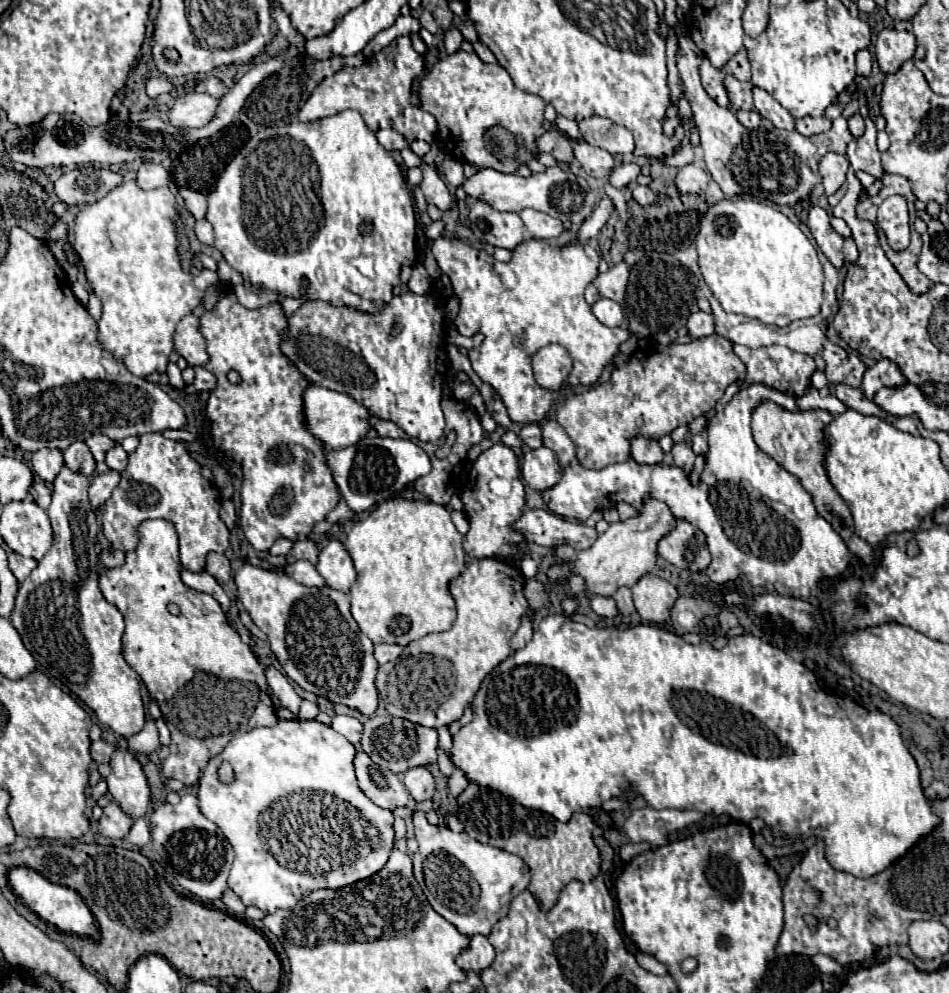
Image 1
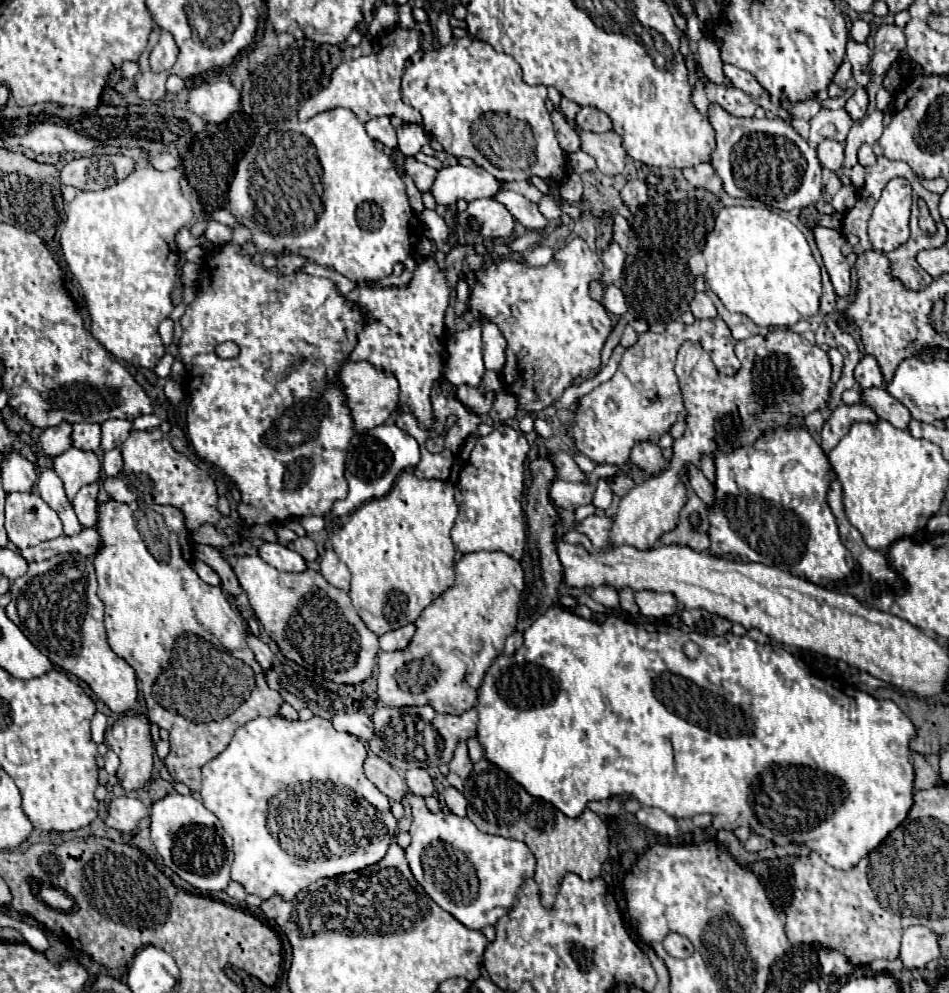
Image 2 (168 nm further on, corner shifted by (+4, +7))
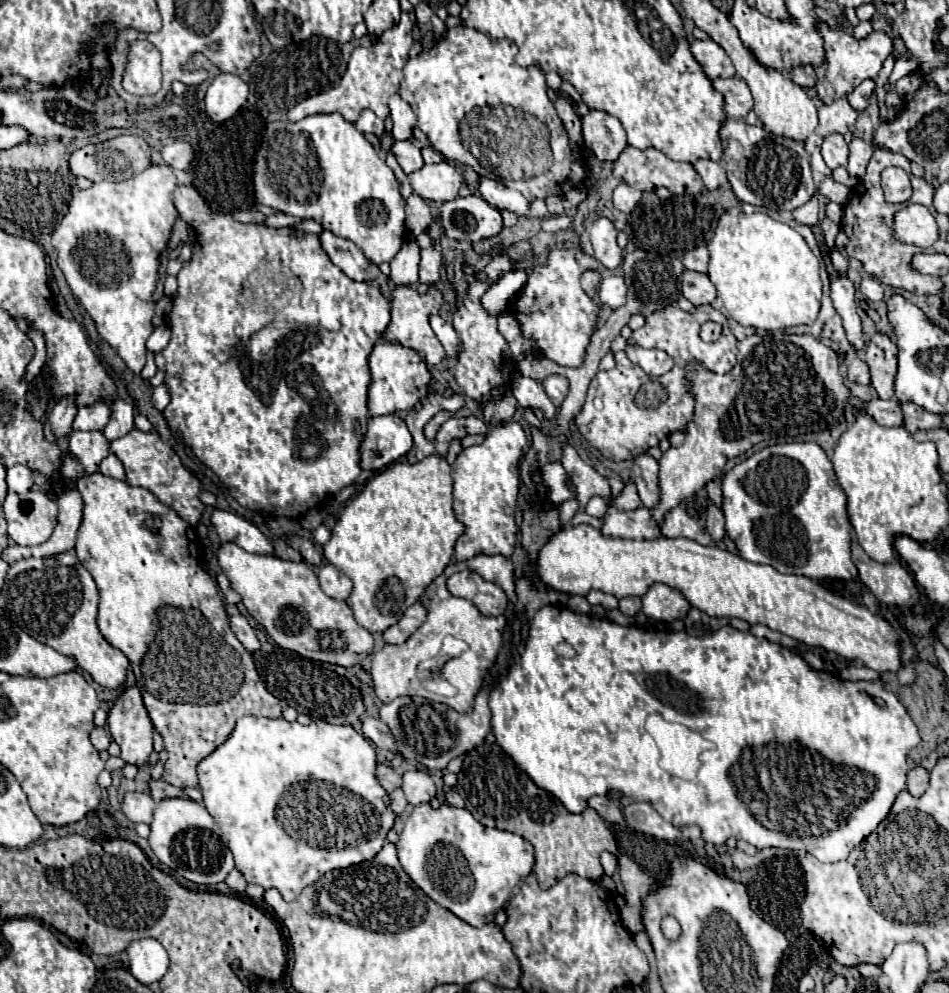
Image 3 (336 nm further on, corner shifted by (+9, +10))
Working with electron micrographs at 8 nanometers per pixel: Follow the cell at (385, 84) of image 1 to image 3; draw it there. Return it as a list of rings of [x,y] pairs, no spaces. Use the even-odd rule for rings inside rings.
[[[402,12],[400,22],[386,30],[376,42],[374,46],[370,48],[356,48],[350,62],[348,62],[348,68],[342,76],[342,82],[324,92],[324,94],[316,94],[316,96],[310,96],[306,98],[304,102],[296,104],[294,108],[288,110],[288,120],[290,122],[298,122],[306,116],[312,116],[312,114],[332,114],[332,112],[340,112],[344,116],[344,120],[348,122],[356,122],[358,120],[358,114],[364,110],[364,108],[370,108],[378,118],[386,118],[390,114],[388,110],[388,98],[390,94],[398,92],[398,86],[400,86],[400,80],[402,80],[402,68],[406,64],[406,60],[409,59],[409,50],[414,43],[412,37],[413,23],[411,22],[408,13]]]

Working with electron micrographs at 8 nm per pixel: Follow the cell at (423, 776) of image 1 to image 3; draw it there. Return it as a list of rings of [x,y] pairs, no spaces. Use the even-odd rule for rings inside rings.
[[[408,770],[404,774],[404,784],[402,784],[402,790],[406,794],[406,800],[412,804],[412,806],[418,806],[418,804],[426,804],[434,798],[436,794],[436,786],[430,778],[428,772],[424,770]]]

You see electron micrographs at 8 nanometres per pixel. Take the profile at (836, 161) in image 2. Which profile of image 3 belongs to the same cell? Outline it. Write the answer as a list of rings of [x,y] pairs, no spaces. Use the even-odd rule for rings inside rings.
[[[830,134],[822,142],[822,156],[828,168],[838,168],[848,164],[848,142],[842,134]]]

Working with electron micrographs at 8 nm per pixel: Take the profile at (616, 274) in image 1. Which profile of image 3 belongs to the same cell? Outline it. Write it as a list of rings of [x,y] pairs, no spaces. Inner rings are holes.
[[[598,218],[590,228],[590,242],[594,246],[594,256],[606,268],[614,270],[622,262],[622,250],[616,244],[618,230],[608,218]]]

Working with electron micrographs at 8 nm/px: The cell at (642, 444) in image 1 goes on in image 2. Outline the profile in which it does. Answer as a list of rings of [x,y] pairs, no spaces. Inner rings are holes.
[[[639,441],[631,449],[631,463],[651,475],[651,473],[657,473],[659,469],[663,469],[667,461],[663,459],[659,445],[649,443],[649,441]]]

